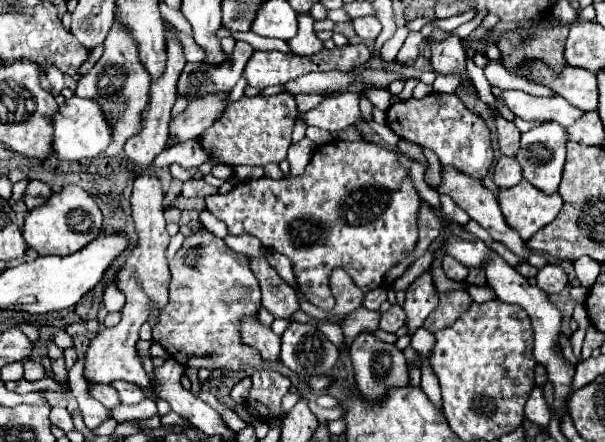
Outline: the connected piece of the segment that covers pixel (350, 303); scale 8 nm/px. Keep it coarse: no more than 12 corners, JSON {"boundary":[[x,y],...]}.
{"boundary":[[344,269],[332,271],[336,315],[352,313],[364,293]]}

